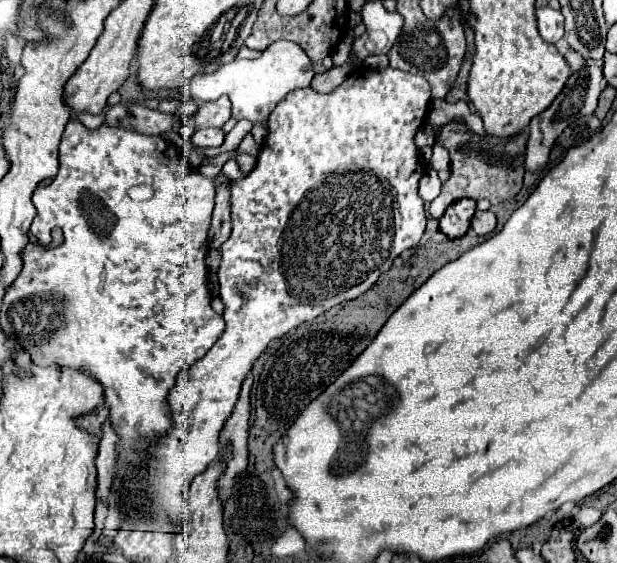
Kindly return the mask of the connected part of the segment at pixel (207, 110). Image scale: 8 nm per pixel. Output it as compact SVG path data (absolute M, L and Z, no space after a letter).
M220 96L218 100L206 102L200 106L194 116L194 122L196 122L196 128L206 128L206 126L222 128L230 120L230 114L232 114L232 106L228 96Z

